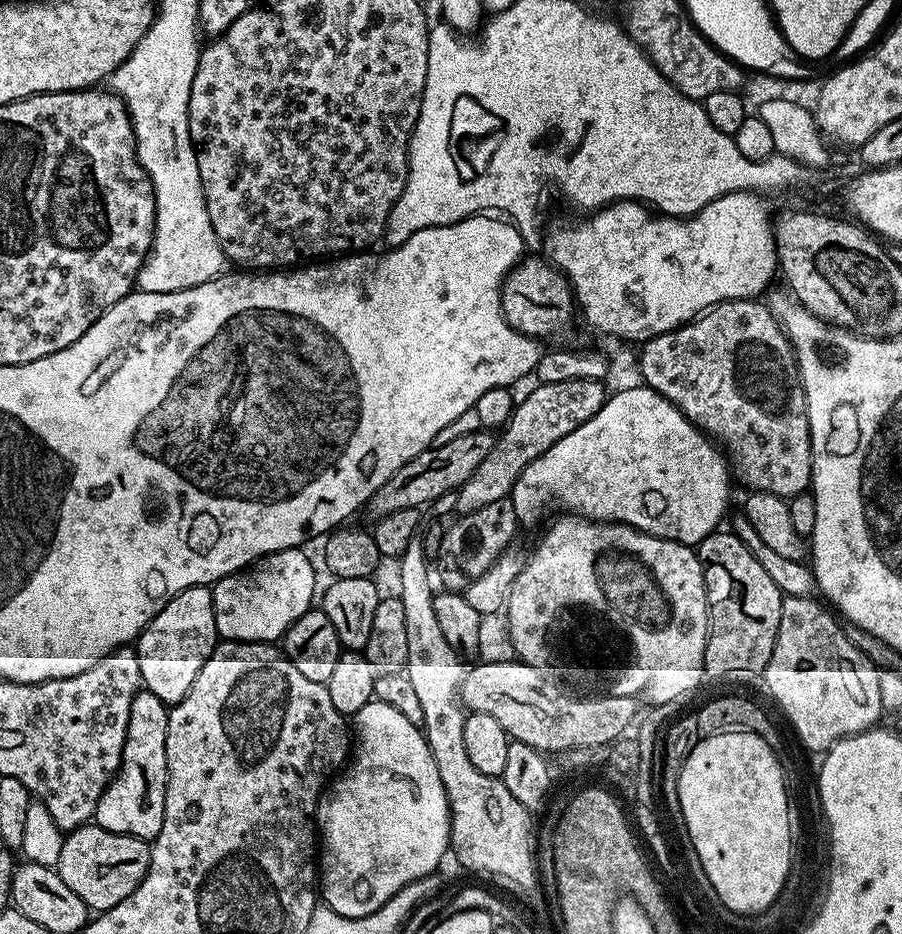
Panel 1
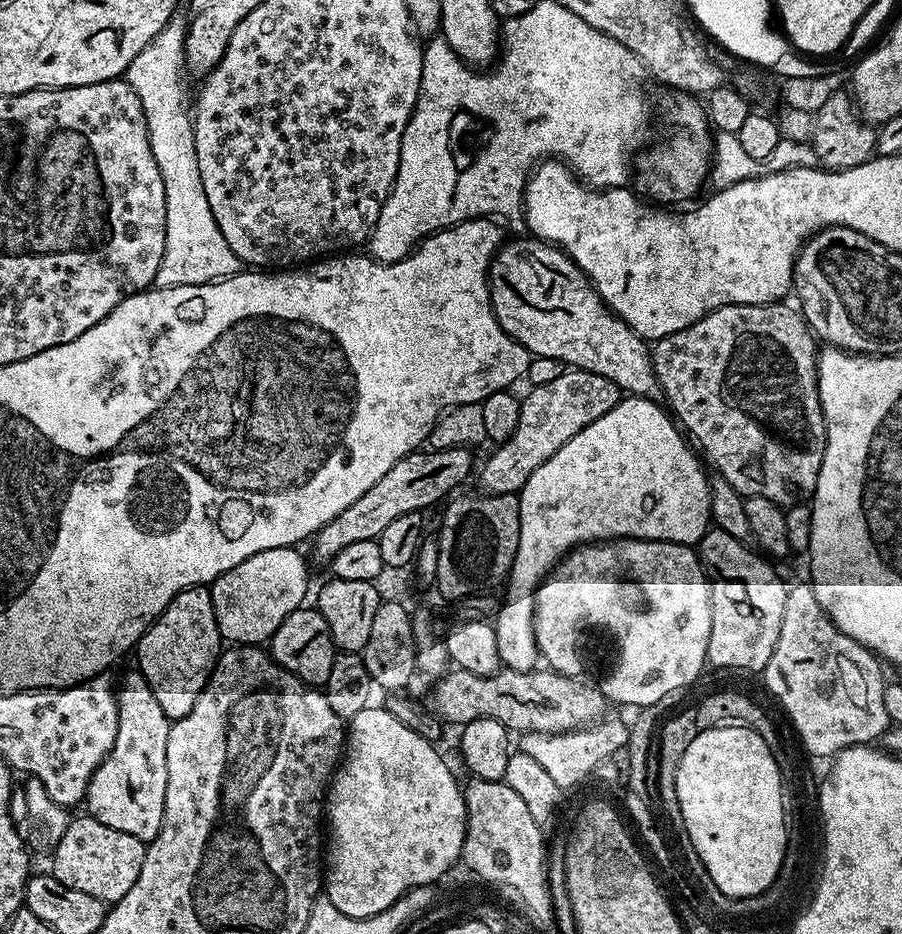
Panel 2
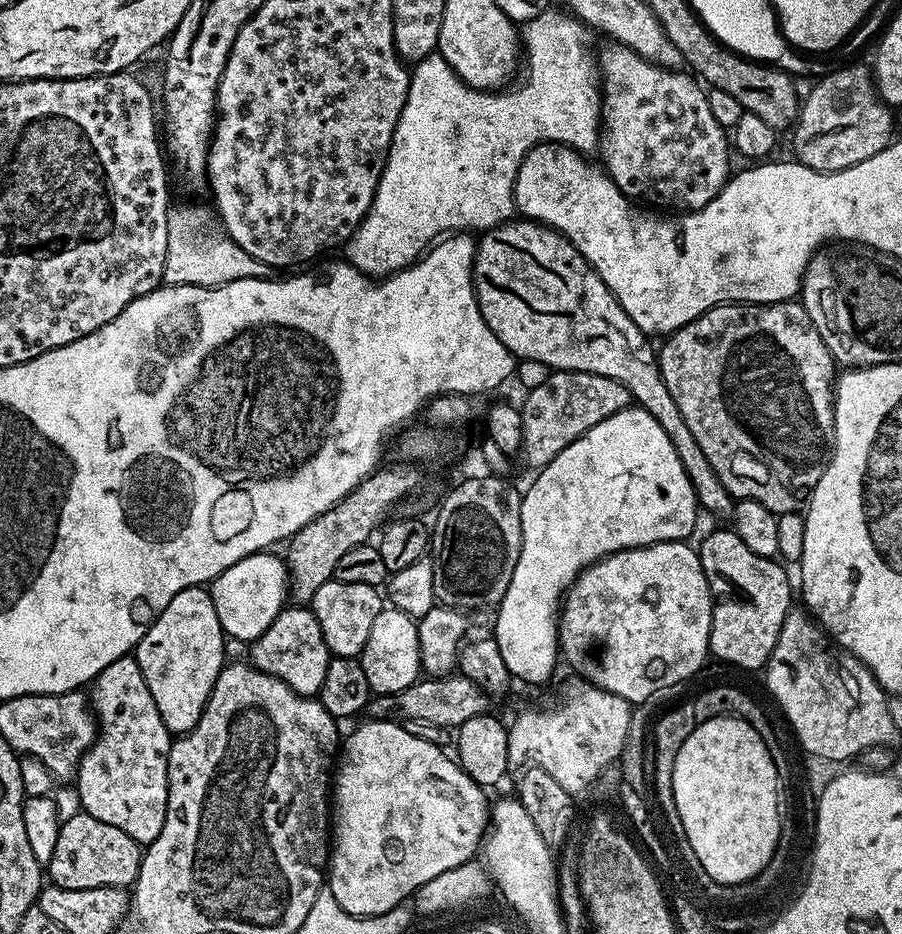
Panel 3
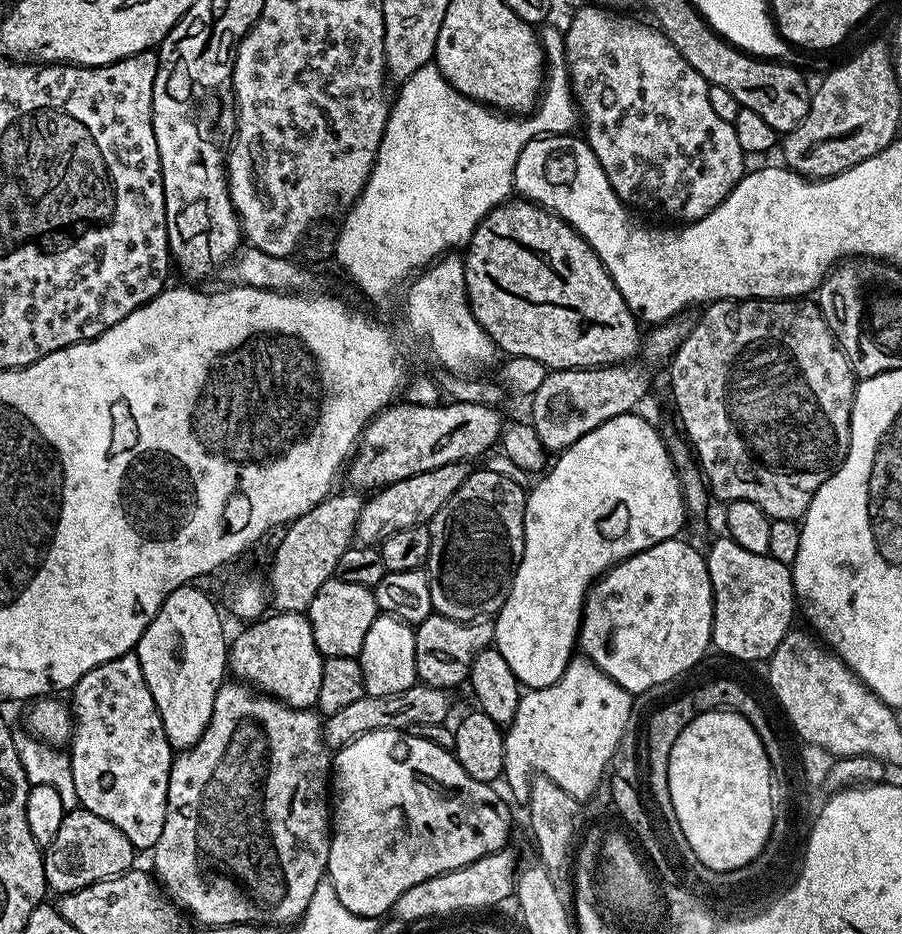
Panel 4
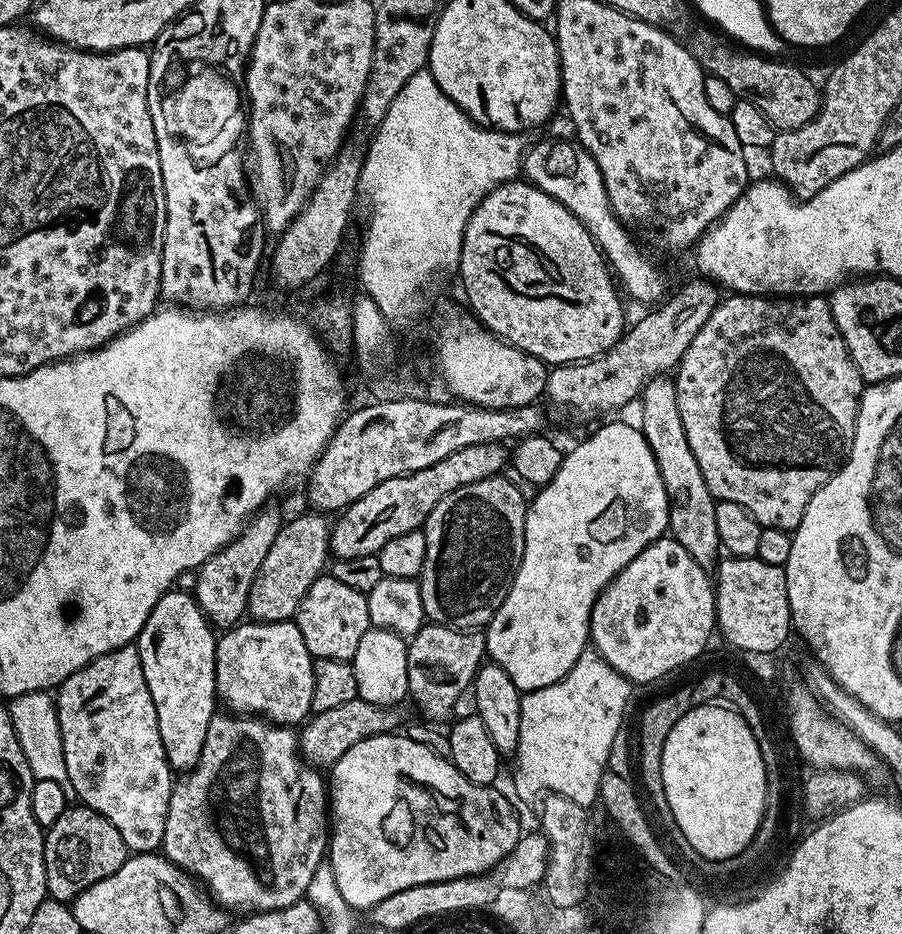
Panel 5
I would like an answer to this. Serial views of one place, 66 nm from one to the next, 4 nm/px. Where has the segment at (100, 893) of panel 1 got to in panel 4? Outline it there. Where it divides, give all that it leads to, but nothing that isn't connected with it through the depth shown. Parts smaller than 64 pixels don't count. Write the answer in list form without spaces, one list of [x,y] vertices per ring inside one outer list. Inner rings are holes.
[[[73,808],[65,811],[62,826],[58,826],[58,834],[54,834],[54,842],[43,849],[44,873],[49,889],[56,894],[77,892],[94,882],[113,880],[133,867],[132,844],[106,818],[98,818],[98,814],[90,814],[85,808]]]

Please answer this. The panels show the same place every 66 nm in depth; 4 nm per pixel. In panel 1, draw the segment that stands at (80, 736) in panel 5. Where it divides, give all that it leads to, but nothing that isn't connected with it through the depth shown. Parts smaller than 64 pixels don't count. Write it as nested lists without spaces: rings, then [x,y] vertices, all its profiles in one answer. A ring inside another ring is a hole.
[[[147,690],[136,693],[120,768],[108,781],[96,807],[94,820],[100,827],[146,841],[151,841],[158,830],[162,830],[168,785],[166,734],[169,711],[169,705],[161,702],[154,693]]]

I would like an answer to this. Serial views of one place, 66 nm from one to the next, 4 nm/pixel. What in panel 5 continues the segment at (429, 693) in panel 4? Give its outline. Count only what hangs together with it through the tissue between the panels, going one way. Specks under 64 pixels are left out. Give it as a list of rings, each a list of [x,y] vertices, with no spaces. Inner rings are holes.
[[[359,698],[346,702],[346,706],[337,706],[334,710],[322,710],[315,713],[299,729],[298,747],[301,757],[306,764],[317,770],[331,769],[332,765],[352,749],[357,742],[362,742],[371,736],[386,736],[397,731],[400,723],[403,725],[404,712],[400,704],[390,706],[374,706]]]

